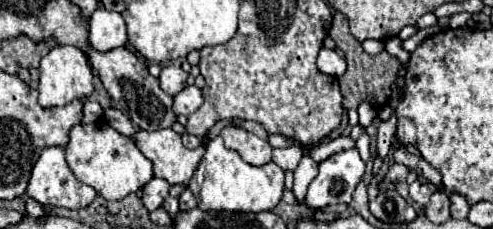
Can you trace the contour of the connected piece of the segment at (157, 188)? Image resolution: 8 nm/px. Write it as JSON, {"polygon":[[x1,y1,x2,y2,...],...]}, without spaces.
{"polygon":[[152,179,142,193,142,203,146,205,148,211,154,211,158,207,162,207,164,197,168,197,168,189,170,185,164,179]]}

